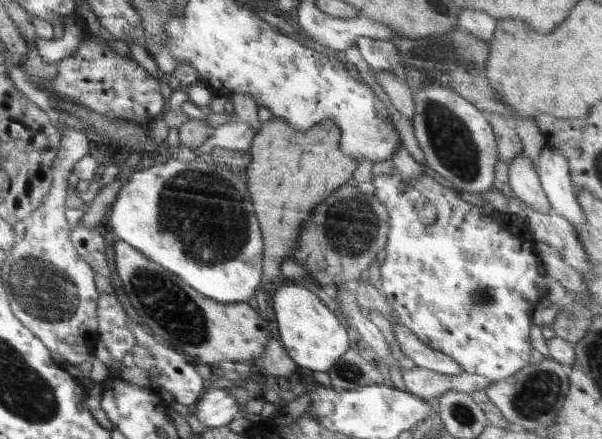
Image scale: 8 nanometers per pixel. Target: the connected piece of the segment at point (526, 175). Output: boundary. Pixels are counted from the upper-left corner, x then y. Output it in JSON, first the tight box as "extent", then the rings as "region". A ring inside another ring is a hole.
{"extent":[508,155,552,213],"region":[[[518,155],[509,165],[508,185],[516,199],[536,213],[549,213],[552,209],[542,190],[534,164],[524,155]]]}

